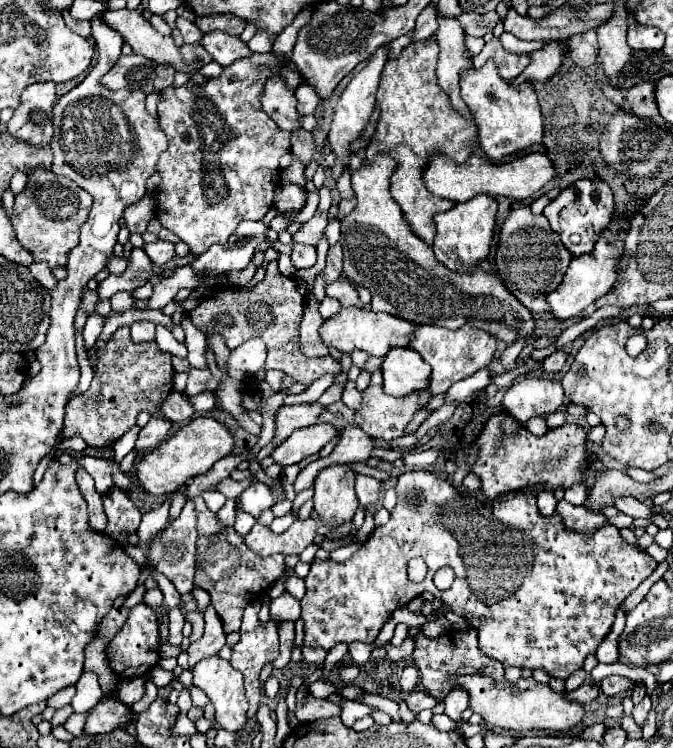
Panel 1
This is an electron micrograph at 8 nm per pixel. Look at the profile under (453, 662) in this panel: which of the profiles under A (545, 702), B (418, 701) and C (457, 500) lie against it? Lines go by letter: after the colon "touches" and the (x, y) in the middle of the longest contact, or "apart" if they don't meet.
A: touches (475, 674)
B: touches (429, 693)
C: touches (482, 652)

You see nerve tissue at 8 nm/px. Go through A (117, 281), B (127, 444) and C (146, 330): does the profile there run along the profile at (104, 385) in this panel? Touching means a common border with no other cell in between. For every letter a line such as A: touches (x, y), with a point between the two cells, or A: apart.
A: apart
B: touches (122, 434)
C: touches (137, 343)

